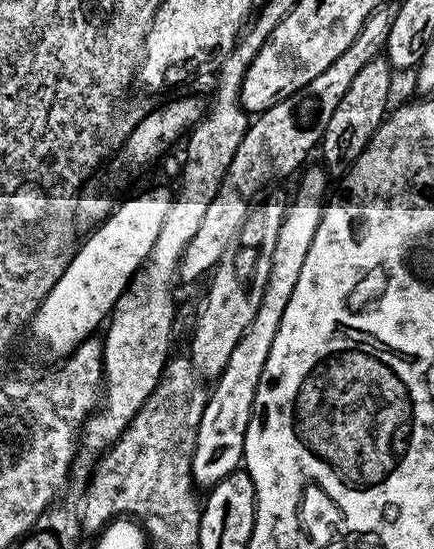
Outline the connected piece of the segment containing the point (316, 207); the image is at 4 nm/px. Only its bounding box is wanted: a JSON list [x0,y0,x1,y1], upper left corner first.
[192,165,328,488]

